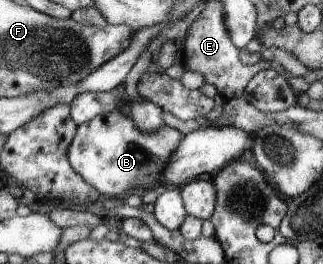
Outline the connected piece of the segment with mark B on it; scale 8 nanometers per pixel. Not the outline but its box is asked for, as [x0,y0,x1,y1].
[67,110,183,201]

